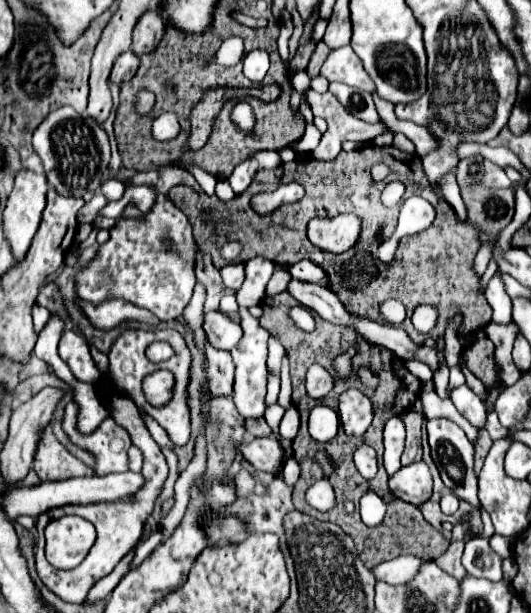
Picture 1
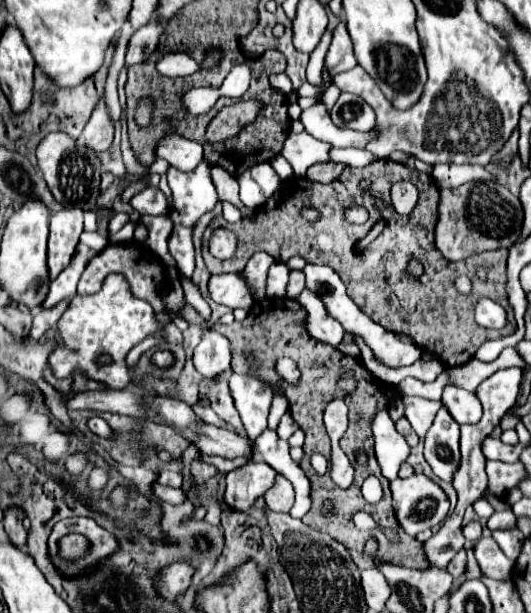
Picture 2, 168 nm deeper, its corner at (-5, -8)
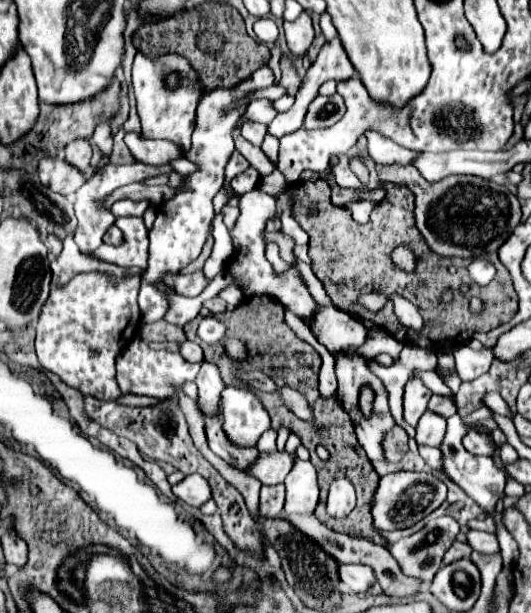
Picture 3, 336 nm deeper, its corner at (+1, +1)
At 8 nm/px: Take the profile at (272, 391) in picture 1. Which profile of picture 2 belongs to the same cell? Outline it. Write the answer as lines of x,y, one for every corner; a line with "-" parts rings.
266,430
260,438
256,438
256,452
266,464
270,464
286,480
290,480
290,484
294,486
294,492
296,492
296,502
290,510
290,516
304,518
304,514
312,506
310,480
308,480
306,472
300,468
300,464
290,458
288,442
280,440
274,430

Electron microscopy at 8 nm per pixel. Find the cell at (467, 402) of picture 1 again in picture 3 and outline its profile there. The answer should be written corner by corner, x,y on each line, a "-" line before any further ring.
432,395
428,409
442,415
442,417
452,417
458,413
458,405
454,397
444,397
444,395

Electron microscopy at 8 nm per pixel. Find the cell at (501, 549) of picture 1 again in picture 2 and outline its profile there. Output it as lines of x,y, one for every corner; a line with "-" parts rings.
480,538
474,546
474,556
482,574
494,580
510,580
512,562
502,554
502,550
492,538

